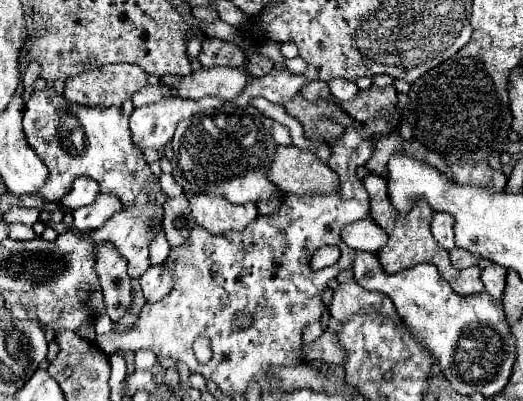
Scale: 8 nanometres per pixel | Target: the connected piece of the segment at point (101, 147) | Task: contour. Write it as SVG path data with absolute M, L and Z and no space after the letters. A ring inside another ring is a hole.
M46 88L33 92L25 104L23 112L23 130L29 146L39 154L39 158L45 162L49 168L51 176L47 184L43 186L43 192L37 192L37 196L57 202L69 192L73 180L77 176L89 176L99 182L101 192L105 194L115 194L121 204L127 208L133 208L137 202L137 194L145 186L159 186L159 178L151 172L149 164L145 162L143 154L135 144L131 142L131 132L129 132L129 116L121 112L121 108L89 108L89 106L75 106L75 104L65 104L63 96L57 96L53 88ZM65 112L71 112L83 132L85 132L85 142L81 150L75 150L75 144L69 140L57 140L57 130L59 130L59 120Z

